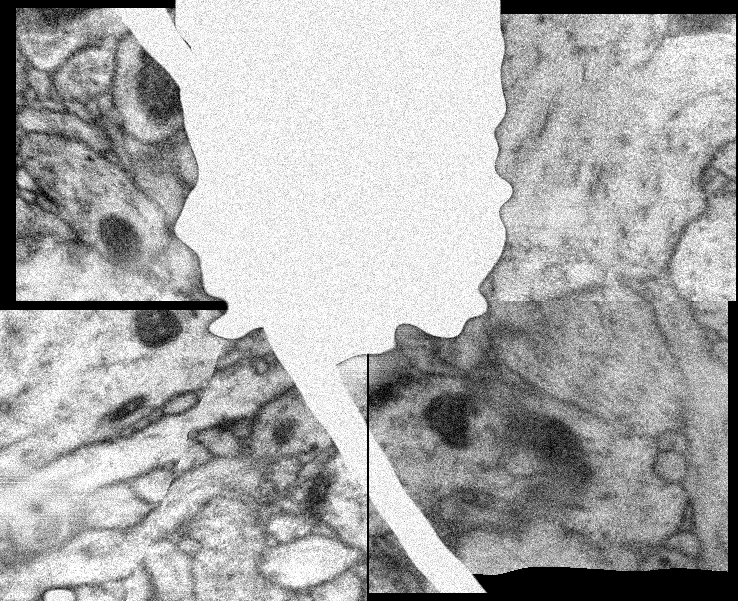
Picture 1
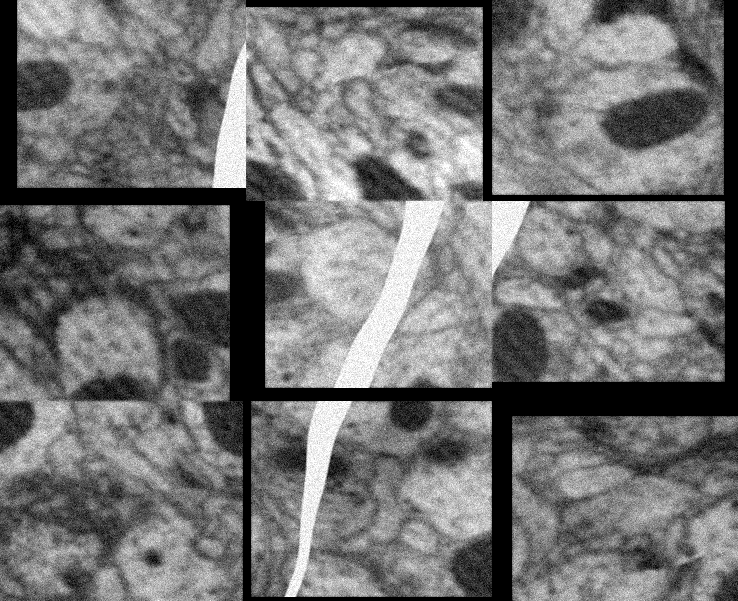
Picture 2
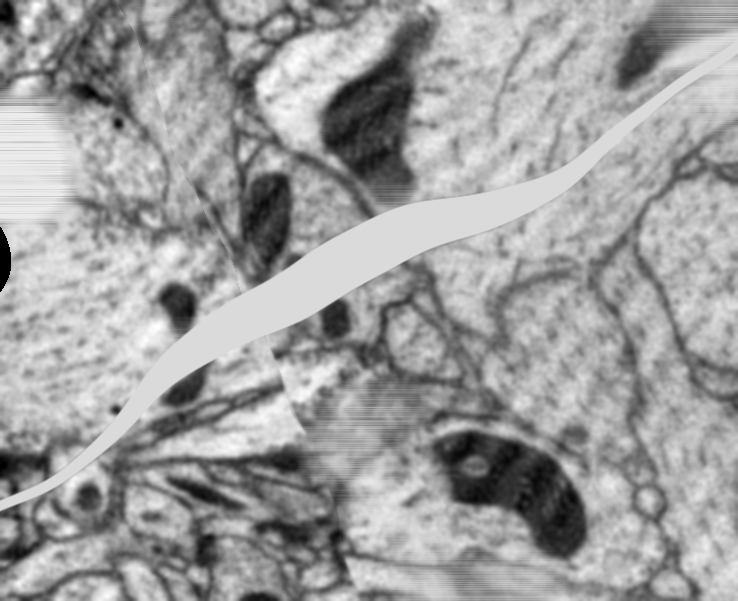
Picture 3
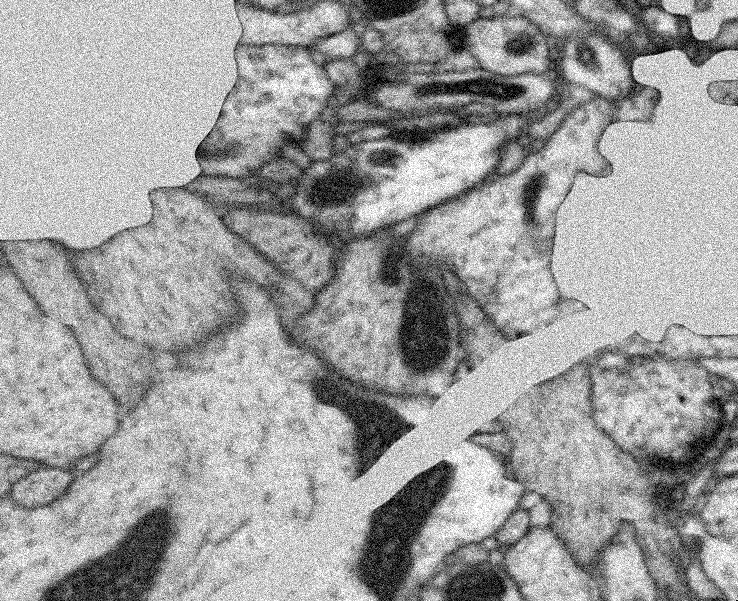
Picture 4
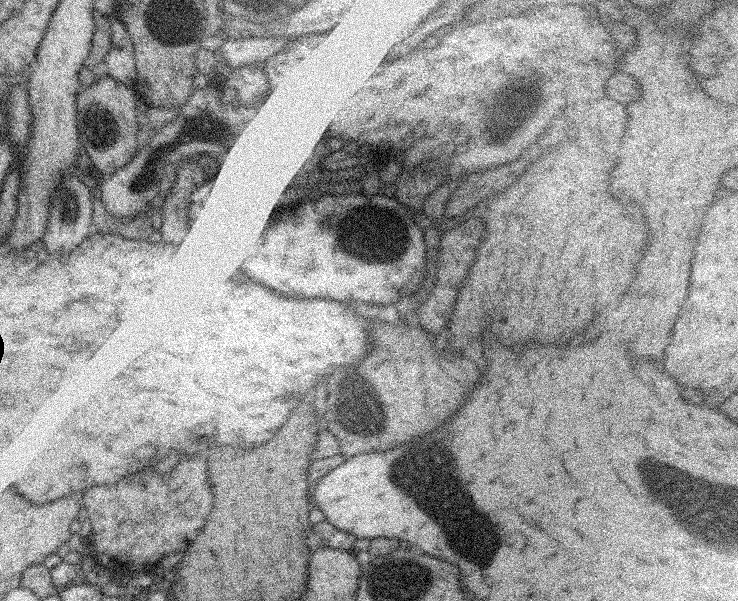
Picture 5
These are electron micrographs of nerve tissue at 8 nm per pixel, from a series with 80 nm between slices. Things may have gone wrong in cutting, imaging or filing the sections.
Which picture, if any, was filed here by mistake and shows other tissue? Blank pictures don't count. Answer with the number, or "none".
2

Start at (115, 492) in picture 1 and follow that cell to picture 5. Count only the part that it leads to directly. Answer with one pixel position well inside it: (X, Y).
(106, 124)

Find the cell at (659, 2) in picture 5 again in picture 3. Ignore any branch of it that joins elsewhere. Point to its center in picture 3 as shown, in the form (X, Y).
(669, 584)

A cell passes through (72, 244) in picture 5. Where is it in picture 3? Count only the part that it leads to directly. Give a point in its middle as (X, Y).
(82, 486)

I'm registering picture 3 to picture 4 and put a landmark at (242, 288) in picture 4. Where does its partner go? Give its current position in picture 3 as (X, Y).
(472, 311)

